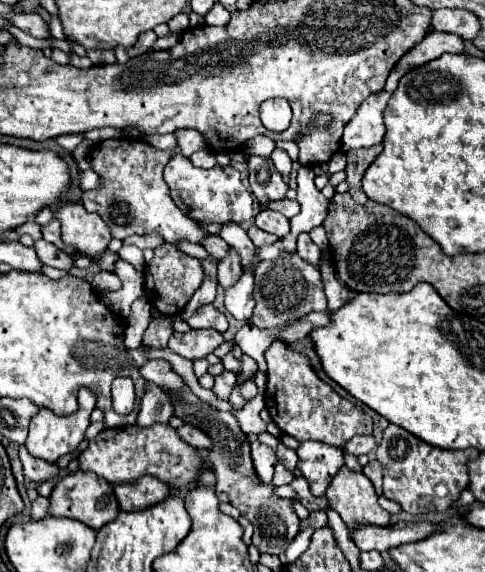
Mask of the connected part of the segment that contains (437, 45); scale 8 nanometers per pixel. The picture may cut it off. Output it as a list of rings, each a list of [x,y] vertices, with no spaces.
[[[432,30],[424,42],[416,44],[408,54],[404,54],[404,58],[400,58],[396,62],[396,66],[392,68],[388,80],[386,80],[386,86],[384,90],[386,92],[394,92],[396,86],[398,86],[398,80],[412,68],[418,68],[426,62],[432,62],[436,58],[440,58],[442,54],[446,52],[456,52],[456,54],[462,54],[464,52],[464,40],[456,34],[444,34],[444,32],[436,32]]]

